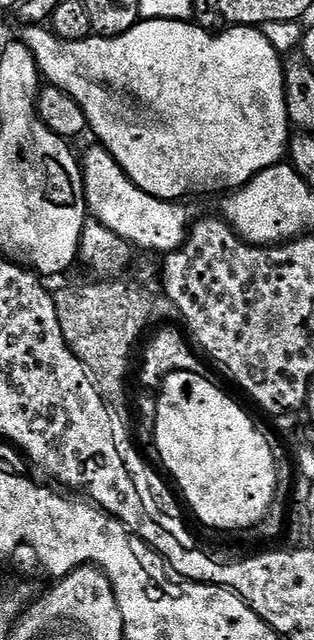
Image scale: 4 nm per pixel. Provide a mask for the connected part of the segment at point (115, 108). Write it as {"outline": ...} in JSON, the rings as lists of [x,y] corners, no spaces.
{"outline":[[[141,19],[130,30],[120,36],[87,36],[85,40],[70,42],[59,40],[55,34],[44,26],[28,26],[23,30],[22,41],[29,48],[40,69],[40,75],[51,87],[66,90],[78,106],[82,106],[82,114],[86,114],[86,122],[90,132],[97,136],[98,144],[113,156],[118,166],[129,176],[130,182],[138,189],[154,198],[171,202],[183,201],[183,196],[192,196],[195,192],[220,192],[223,188],[235,190],[243,188],[262,170],[280,164],[285,159],[290,139],[290,123],[284,97],[284,66],[281,53],[264,37],[256,26],[228,26],[217,36],[211,36],[204,28],[192,24],[188,20],[143,20]]]}

